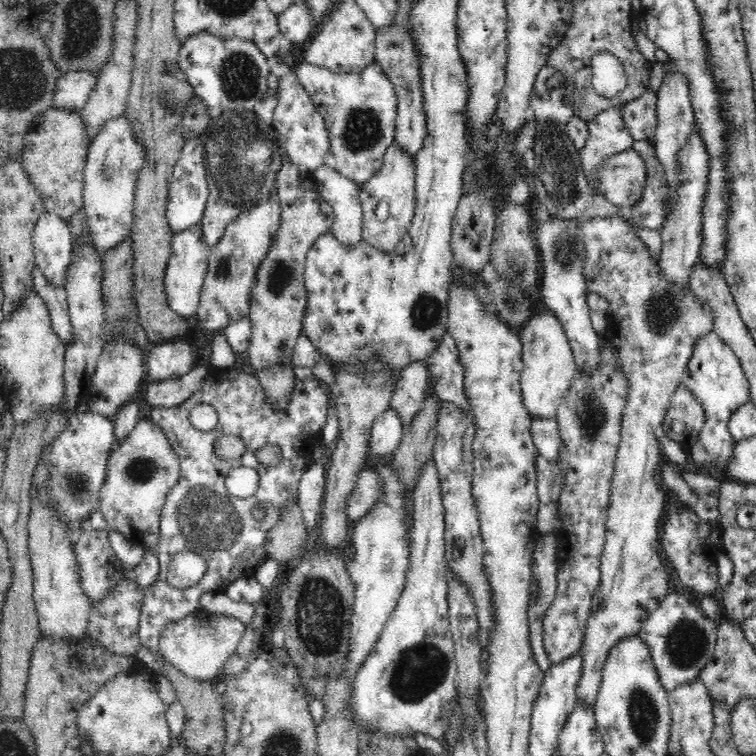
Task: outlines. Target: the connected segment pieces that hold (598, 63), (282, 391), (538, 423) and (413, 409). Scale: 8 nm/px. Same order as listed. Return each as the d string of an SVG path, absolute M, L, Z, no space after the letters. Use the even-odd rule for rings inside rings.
M600 51L591 58L592 84L601 97L614 98L628 85L624 65L608 51Z
M268 365L258 370L256 376L266 392L266 401L274 409L285 410L290 402L290 395L294 392L294 369L292 365Z
M531 417L530 425L533 443L544 458L556 462L559 457L559 448L563 443L560 438L560 429L557 417Z
M424 361L412 362L400 371L400 378L392 394L391 407L402 419L403 431L424 406L429 388L428 367L424 365Z

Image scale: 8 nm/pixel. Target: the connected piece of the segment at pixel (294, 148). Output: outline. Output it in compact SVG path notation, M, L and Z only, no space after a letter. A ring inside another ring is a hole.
M287 69L278 77L277 105L273 114L273 128L281 136L281 144L289 159L305 171L314 172L331 146L324 117L315 109L306 89L299 84L294 70Z

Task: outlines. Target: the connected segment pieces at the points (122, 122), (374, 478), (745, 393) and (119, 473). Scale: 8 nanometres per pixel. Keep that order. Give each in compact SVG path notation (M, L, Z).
M126 112L106 121L89 144L83 174L83 209L86 211L88 229L92 231L94 246L100 255L105 255L131 236L135 182L145 160L144 145L136 139Z
M364 467L357 475L356 484L347 498L347 513L355 522L366 516L369 508L383 495L381 478L372 468Z
M713 330L696 340L691 356L683 372L681 384L701 402L706 415L698 438L708 452L706 466L720 466L725 470L733 453L733 446L737 443L728 430L728 421L732 412L750 401L750 384L735 352Z
M140 417L138 424L136 424L136 426L132 429L132 432L129 432L128 436L121 442L119 442L115 446L114 450L110 453L106 470L107 473L104 484L100 487L99 490L99 510L104 513L105 520L107 521L109 527L108 530L121 532L127 538L127 540L131 542L132 545L140 546L142 544L145 548L150 548L155 551L159 541L160 520L162 520L161 514L166 500L166 495L180 478L180 459L178 459L176 451L174 451L174 449L172 448L172 445L170 444L170 441L168 440L164 429L162 429L162 427L159 427L158 424L152 422L152 419Z

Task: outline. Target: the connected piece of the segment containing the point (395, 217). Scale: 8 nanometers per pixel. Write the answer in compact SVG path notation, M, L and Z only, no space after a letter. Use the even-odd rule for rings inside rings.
M394 142L385 152L380 170L376 171L371 179L358 186L363 210L363 242L380 249L381 252L395 250L402 237L407 234L415 213L415 178L415 157L404 152L403 148L399 148ZM382 202L388 204L388 216L384 220L378 218L378 206Z

